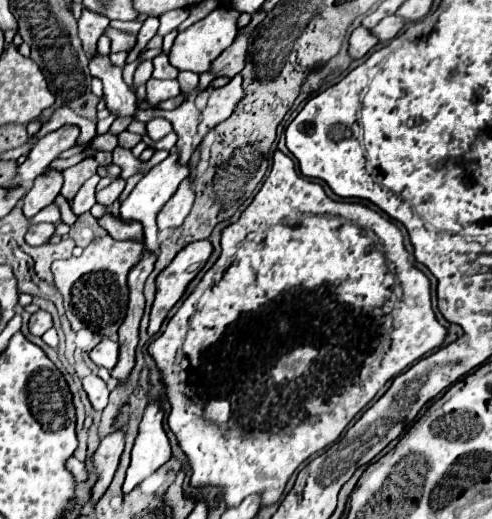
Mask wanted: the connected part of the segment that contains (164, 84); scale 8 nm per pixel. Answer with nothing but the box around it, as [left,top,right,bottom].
[147,78,179,108]

